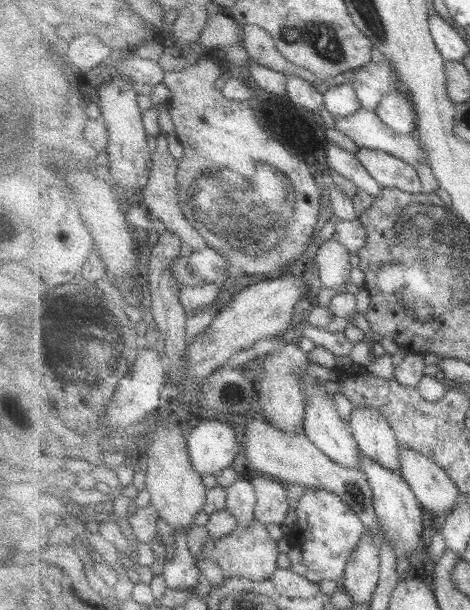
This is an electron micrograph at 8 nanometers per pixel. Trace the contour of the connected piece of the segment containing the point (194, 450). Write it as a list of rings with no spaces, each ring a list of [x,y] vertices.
[[[196,419],[186,436],[190,459],[200,475],[220,476],[222,471],[234,466],[241,442],[230,421]]]

